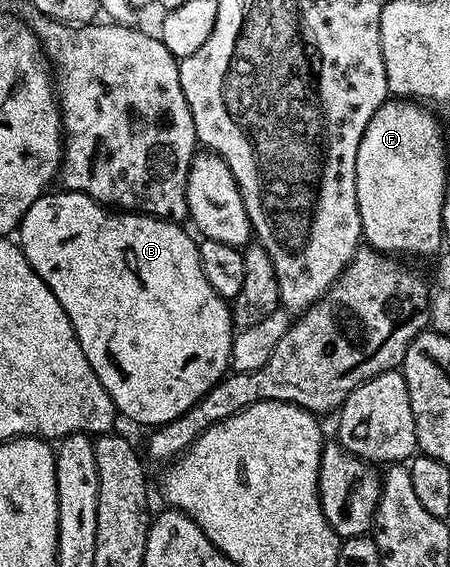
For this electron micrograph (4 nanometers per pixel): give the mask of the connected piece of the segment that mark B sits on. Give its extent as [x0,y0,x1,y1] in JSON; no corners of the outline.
[18,191,234,426]

